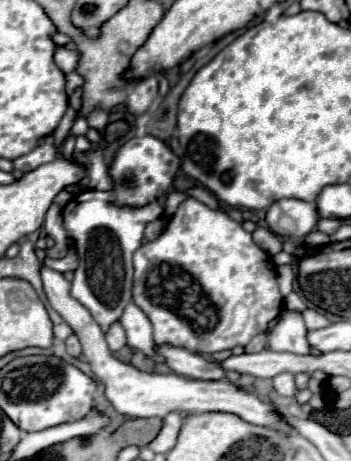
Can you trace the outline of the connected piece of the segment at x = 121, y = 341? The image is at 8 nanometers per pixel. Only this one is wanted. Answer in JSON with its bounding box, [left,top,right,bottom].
[105,323,127,353]

